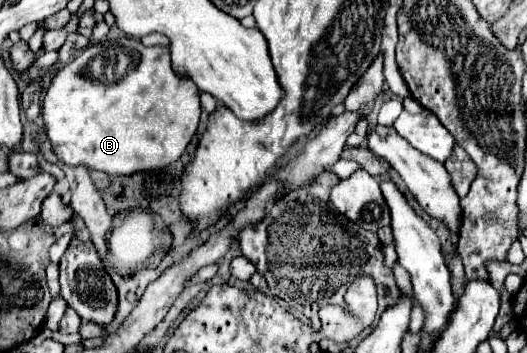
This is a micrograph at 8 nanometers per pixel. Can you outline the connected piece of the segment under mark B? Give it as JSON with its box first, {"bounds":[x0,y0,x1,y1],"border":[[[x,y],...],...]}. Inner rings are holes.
{"bounds":[43,37,199,177],"border":[[[131,37],[89,45],[77,59],[57,69],[43,99],[45,133],[57,159],[71,167],[87,167],[113,177],[129,177],[177,161],[197,131],[199,115],[199,89],[171,71],[169,49],[145,47]],[[97,55],[103,55],[103,79],[93,79],[89,73],[89,63]]]}

